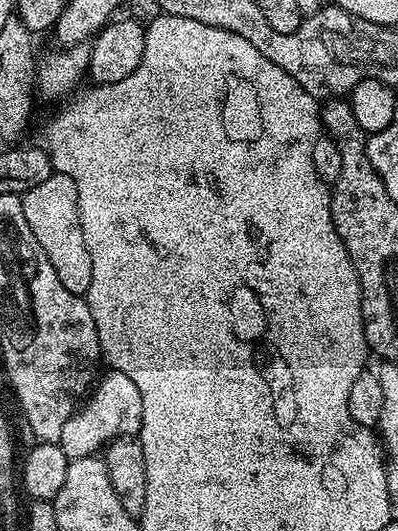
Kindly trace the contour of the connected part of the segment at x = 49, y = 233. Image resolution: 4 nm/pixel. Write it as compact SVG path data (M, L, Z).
M54 173L21 198L25 221L29 221L29 229L33 229L37 245L45 249L45 257L49 257L49 265L53 265L61 285L65 285L71 295L86 296L93 281L93 261L89 257L89 249L85 249L85 233L81 233L77 185L73 185L73 177Z

